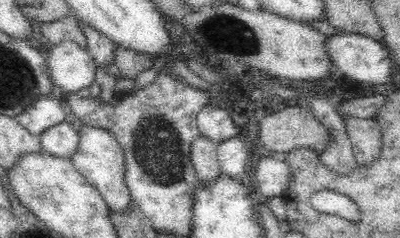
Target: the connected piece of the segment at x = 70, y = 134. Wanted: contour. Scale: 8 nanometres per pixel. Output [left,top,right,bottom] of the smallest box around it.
[39,121,79,158]

